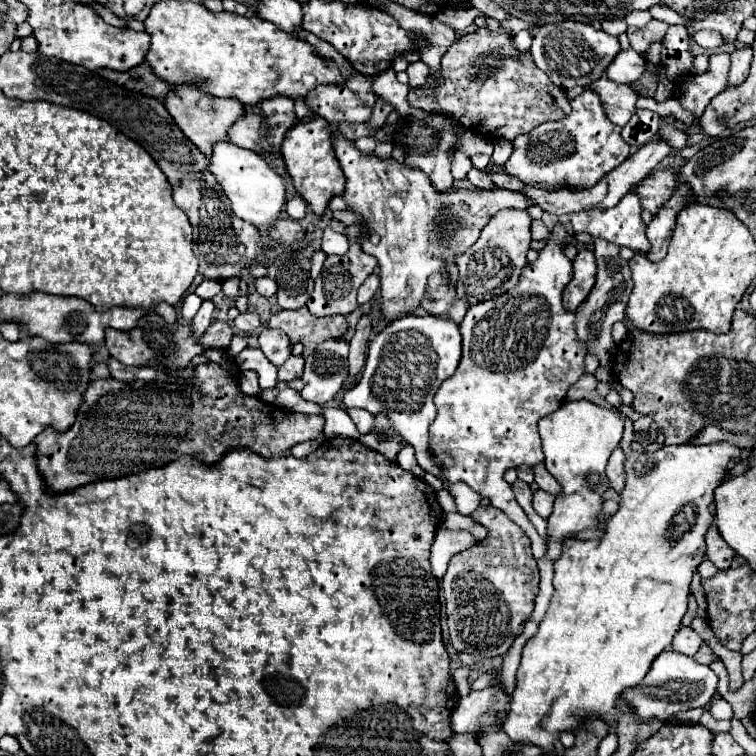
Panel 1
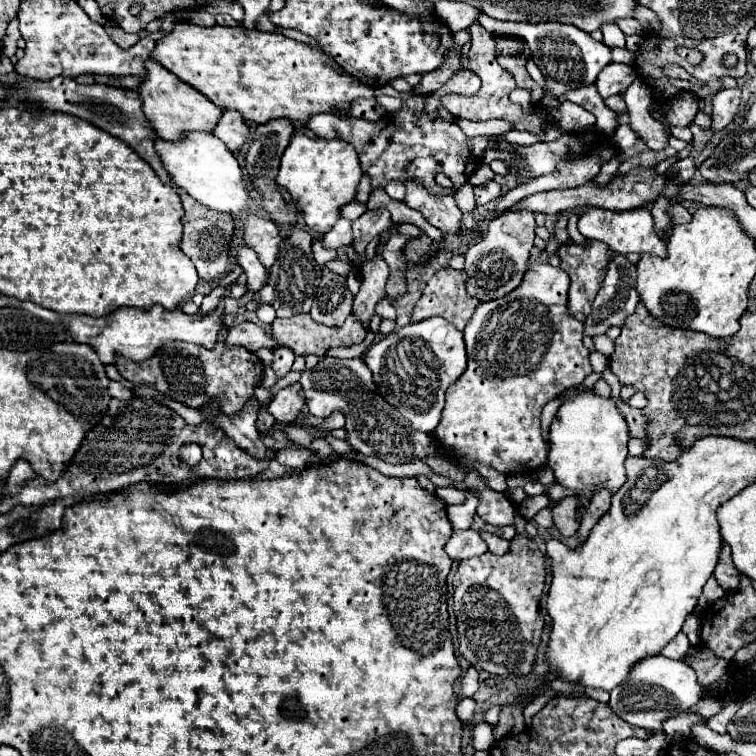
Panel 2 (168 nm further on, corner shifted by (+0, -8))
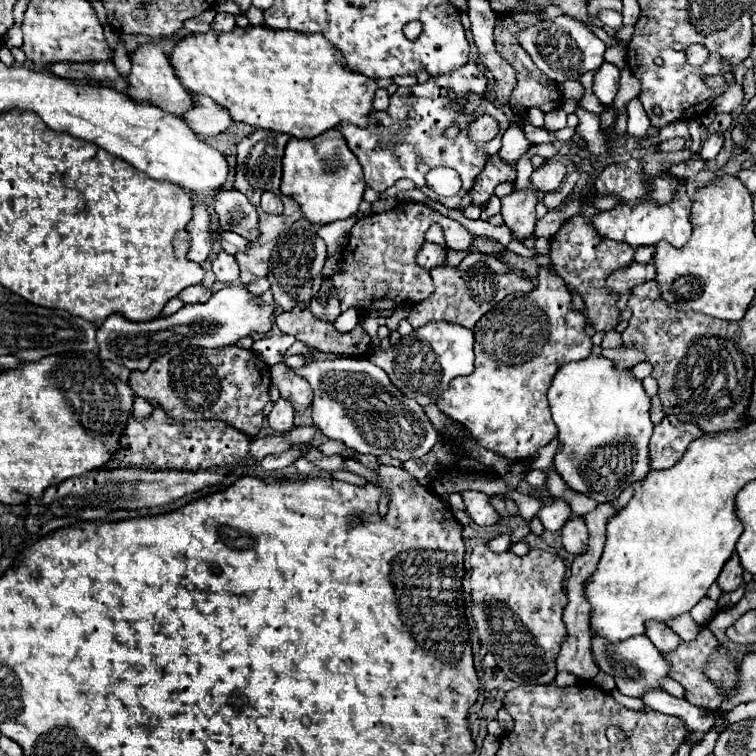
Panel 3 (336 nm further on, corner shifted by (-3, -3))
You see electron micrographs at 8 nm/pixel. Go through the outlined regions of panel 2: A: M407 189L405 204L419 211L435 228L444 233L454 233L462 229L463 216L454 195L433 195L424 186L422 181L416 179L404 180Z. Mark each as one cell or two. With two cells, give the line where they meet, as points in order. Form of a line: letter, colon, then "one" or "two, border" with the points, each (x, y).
A: one

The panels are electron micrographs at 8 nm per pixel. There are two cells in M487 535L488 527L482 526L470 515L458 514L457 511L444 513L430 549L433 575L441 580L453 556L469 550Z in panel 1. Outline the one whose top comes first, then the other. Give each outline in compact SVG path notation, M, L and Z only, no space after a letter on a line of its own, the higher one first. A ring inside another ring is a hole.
M457 511L444 513L441 524L449 530L467 530L472 532L478 541L488 535L488 527L482 526L470 515L458 514Z
M442 524L438 525L436 536L430 549L430 563L433 575L438 580L441 580L453 556L464 552L464 550L469 550L474 544L478 544L478 540L472 532L449 530Z

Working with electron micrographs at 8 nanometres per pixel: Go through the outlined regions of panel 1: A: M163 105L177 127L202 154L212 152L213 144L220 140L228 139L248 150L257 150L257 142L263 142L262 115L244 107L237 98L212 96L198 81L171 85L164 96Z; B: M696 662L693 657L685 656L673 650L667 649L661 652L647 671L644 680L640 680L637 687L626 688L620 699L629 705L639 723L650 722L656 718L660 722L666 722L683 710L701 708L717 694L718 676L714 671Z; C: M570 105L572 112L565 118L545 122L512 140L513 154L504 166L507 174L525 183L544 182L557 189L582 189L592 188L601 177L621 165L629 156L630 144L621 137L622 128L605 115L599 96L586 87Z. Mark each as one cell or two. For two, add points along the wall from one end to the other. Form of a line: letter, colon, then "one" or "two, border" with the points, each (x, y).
A: two, border (248, 109), (228, 129), (228, 138)
B: one
C: one

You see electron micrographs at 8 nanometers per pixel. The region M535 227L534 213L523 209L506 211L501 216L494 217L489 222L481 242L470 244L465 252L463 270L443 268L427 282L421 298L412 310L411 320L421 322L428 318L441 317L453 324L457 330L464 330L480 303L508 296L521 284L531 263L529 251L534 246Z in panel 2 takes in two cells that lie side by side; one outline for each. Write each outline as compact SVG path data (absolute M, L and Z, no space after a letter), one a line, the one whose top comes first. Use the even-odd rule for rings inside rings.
M527 210L506 211L494 217L488 224L487 232L481 242L470 244L465 252L462 272L467 275L465 290L480 303L503 298L518 288L527 273L531 261L529 251L533 248L536 221L533 212Z
M443 268L427 282L411 320L421 322L432 317L445 318L457 330L464 330L479 300L465 290L467 275L462 270Z

